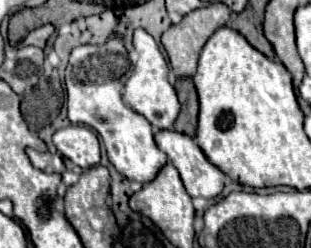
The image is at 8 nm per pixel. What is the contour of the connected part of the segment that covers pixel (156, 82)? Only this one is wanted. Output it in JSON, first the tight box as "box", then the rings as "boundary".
{"box":[124,29,180,131],"boundary":[[[142,29],[134,31],[134,49],[138,51],[138,61],[134,65],[134,73],[130,75],[130,79],[124,85],[124,101],[136,113],[144,115],[150,121],[150,125],[154,127],[154,131],[172,129],[172,125],[178,117],[178,111],[180,111],[180,103],[178,103],[174,87],[168,81],[168,63],[166,63],[164,55],[160,53],[152,35],[148,35]]]}

